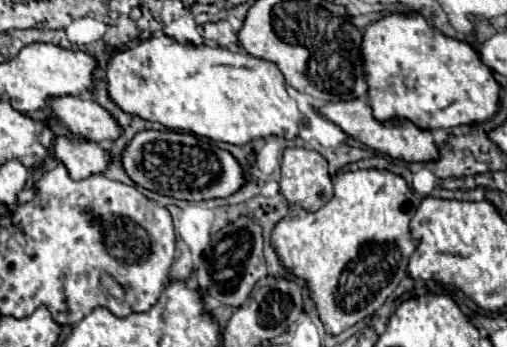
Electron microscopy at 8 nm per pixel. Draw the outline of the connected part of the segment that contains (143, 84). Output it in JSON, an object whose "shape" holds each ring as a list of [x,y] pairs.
{"shape":[[[153,35],[149,39],[137,41],[127,49],[111,53],[111,59],[105,67],[105,81],[111,101],[125,113],[137,115],[147,121],[157,121],[173,131],[195,133],[213,141],[245,145],[251,139],[269,135],[295,139],[299,125],[305,123],[305,117],[297,109],[295,99],[289,97],[283,73],[275,63],[253,57],[249,53],[229,51],[219,45],[179,43],[167,35]]]}

